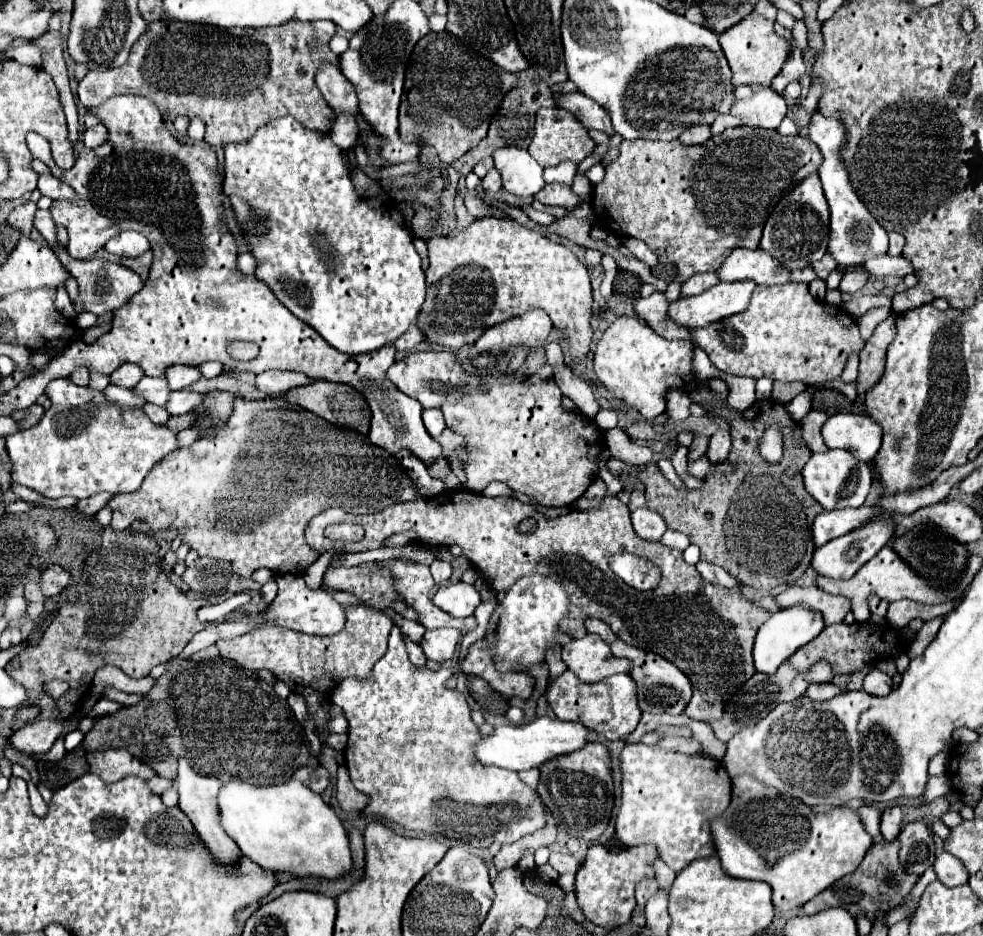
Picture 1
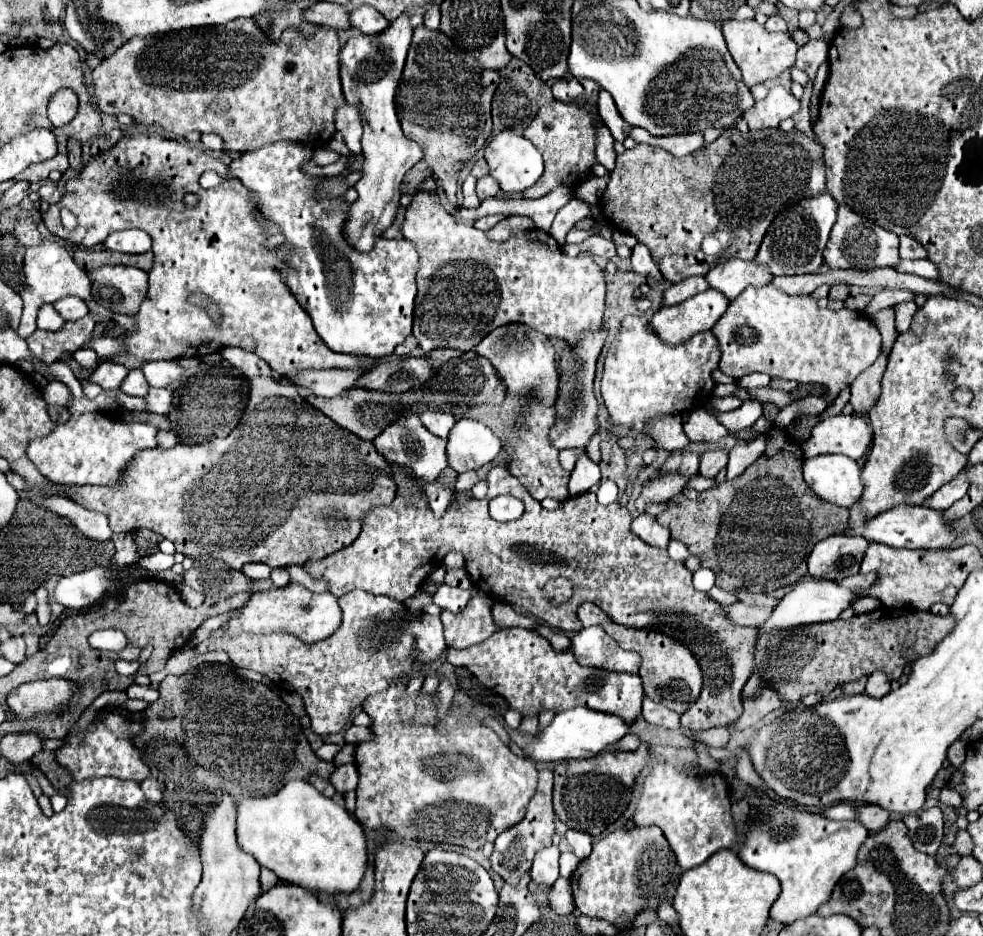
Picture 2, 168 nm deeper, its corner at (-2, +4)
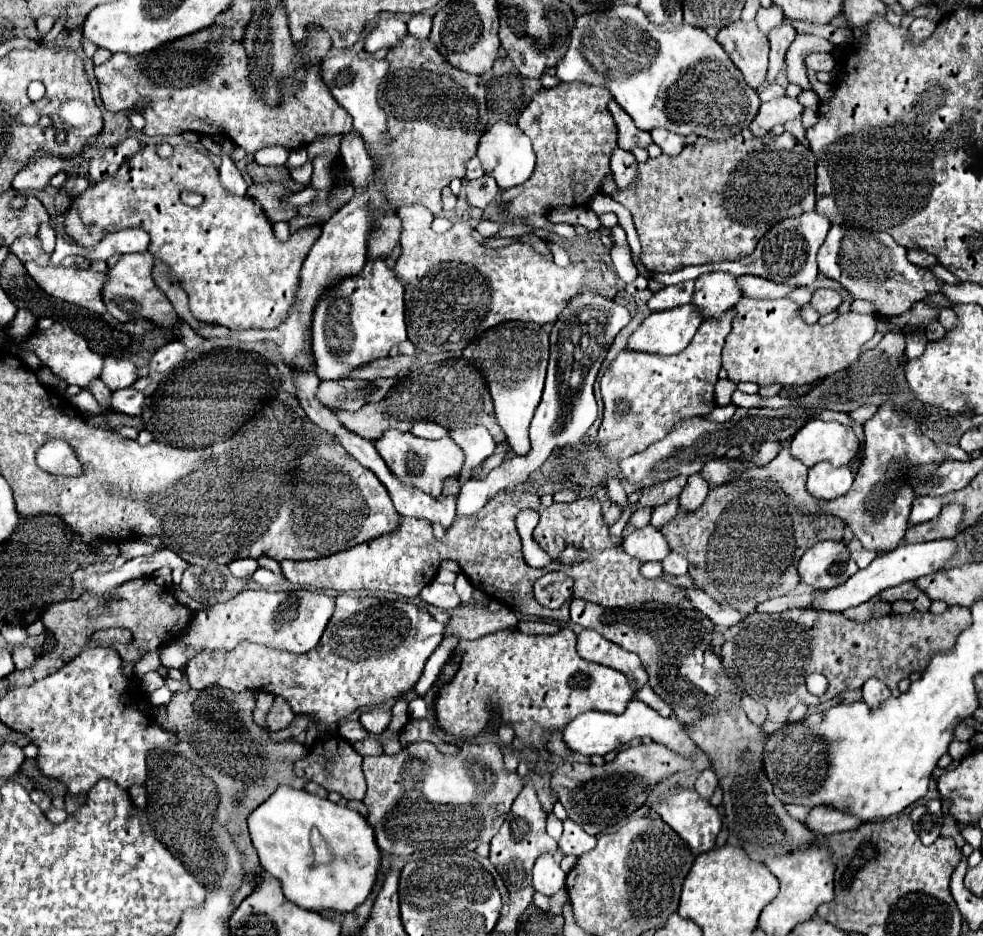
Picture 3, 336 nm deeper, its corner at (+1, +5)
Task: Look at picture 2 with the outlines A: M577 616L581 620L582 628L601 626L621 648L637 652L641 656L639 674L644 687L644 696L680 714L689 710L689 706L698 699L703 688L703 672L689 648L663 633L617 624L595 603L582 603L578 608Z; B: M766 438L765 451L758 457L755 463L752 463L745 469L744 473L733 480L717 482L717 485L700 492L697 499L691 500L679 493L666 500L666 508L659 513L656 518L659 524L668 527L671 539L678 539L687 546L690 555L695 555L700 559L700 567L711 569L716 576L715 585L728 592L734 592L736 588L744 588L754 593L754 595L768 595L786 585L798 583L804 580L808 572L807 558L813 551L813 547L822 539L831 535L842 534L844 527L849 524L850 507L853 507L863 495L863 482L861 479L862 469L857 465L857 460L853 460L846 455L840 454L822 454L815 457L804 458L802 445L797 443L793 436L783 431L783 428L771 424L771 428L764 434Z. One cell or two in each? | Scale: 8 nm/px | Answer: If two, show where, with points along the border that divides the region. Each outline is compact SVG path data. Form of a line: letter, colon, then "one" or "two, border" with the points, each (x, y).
A: one
B: two, border (804, 458), (802, 462), (802, 476), (810, 490), (816, 496), (849, 509)

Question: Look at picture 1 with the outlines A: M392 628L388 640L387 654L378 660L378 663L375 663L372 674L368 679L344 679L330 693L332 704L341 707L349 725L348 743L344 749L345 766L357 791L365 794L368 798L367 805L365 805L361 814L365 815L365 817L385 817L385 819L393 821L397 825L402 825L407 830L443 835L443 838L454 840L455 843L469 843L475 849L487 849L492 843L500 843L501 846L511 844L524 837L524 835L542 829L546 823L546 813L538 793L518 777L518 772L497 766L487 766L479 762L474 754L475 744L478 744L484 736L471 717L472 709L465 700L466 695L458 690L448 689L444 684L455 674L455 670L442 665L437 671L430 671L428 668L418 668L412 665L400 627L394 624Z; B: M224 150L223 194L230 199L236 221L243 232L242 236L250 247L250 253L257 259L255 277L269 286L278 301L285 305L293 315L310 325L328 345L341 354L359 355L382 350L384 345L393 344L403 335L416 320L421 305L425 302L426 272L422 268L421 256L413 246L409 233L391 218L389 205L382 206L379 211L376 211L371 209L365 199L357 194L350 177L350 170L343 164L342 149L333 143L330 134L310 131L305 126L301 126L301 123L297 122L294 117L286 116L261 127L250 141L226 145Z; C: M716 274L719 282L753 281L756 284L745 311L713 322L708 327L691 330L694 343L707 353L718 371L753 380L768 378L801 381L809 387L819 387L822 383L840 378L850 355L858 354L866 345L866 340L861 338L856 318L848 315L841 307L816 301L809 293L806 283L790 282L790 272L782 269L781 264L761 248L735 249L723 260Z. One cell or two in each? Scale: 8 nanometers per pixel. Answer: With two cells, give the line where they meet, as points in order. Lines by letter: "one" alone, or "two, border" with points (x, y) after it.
A: one
B: one
C: two, border (790, 282), (773, 284), (756, 285)

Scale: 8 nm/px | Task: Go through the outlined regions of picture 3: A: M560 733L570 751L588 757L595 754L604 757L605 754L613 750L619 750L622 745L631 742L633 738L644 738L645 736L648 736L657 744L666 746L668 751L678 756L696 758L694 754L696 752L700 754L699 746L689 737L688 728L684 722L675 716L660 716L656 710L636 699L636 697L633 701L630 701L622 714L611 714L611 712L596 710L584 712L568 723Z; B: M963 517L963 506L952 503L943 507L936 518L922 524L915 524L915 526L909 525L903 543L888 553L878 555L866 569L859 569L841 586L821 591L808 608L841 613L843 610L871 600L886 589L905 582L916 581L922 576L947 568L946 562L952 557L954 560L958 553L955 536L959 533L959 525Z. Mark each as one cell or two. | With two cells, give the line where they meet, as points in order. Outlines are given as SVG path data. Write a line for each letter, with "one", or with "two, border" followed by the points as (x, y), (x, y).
A: one
B: two, border (954, 539), (941, 538), (916, 543), (903, 543)

